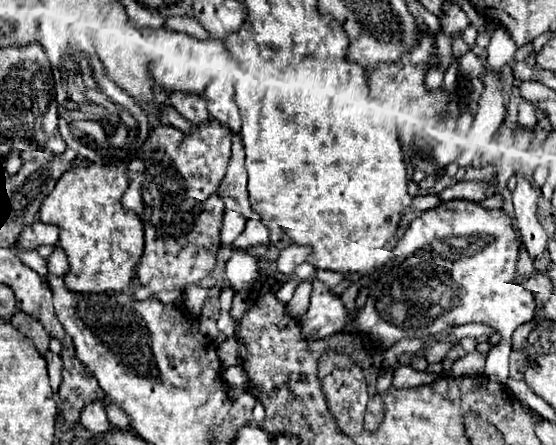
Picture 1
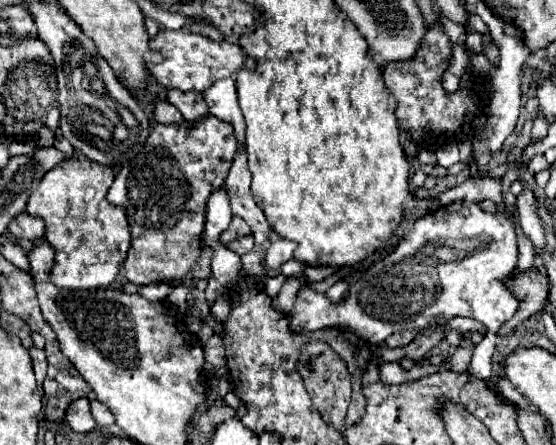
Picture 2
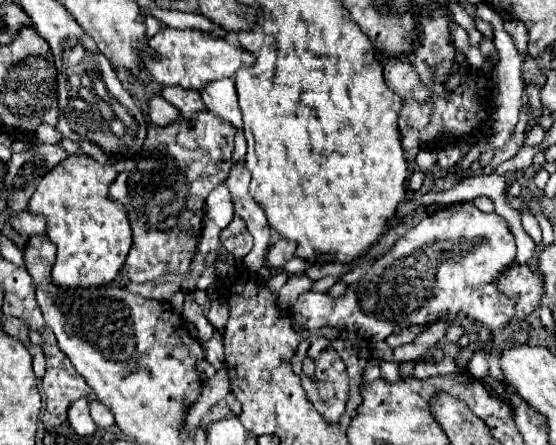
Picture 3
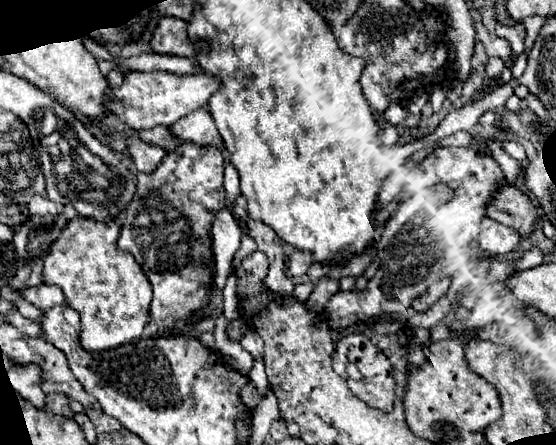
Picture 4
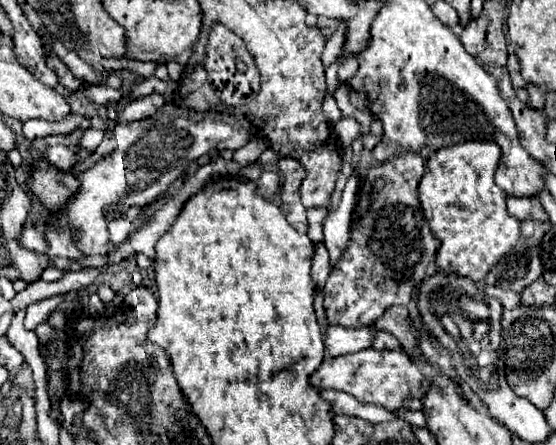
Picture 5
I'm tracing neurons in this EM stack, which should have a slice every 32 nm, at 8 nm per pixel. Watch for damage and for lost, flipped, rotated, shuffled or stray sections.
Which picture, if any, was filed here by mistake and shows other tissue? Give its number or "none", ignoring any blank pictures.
none

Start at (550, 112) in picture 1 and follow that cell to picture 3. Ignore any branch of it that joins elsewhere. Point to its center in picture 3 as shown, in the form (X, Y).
(553, 102)

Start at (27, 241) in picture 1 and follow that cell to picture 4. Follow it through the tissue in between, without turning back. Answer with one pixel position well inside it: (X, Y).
(45, 297)

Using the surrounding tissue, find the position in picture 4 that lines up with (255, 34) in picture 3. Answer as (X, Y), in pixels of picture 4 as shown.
(217, 59)

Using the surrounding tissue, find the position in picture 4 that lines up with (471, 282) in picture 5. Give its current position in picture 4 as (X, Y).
(81, 210)

